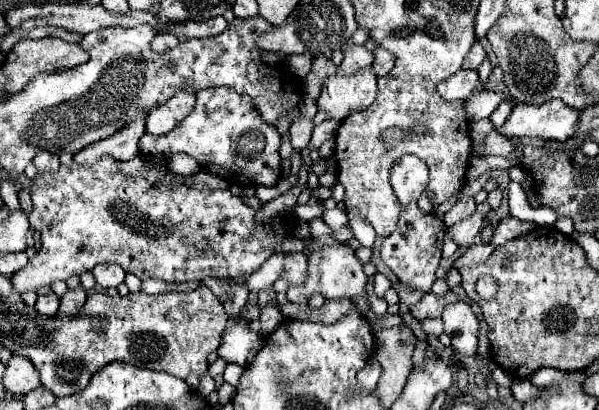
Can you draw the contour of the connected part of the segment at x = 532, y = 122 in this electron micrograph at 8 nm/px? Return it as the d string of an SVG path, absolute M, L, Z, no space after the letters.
M549 100L541 106L531 104L515 104L509 120L499 130L509 138L549 138L557 142L565 142L573 138L579 126L579 112L575 108L567 108L561 100Z

